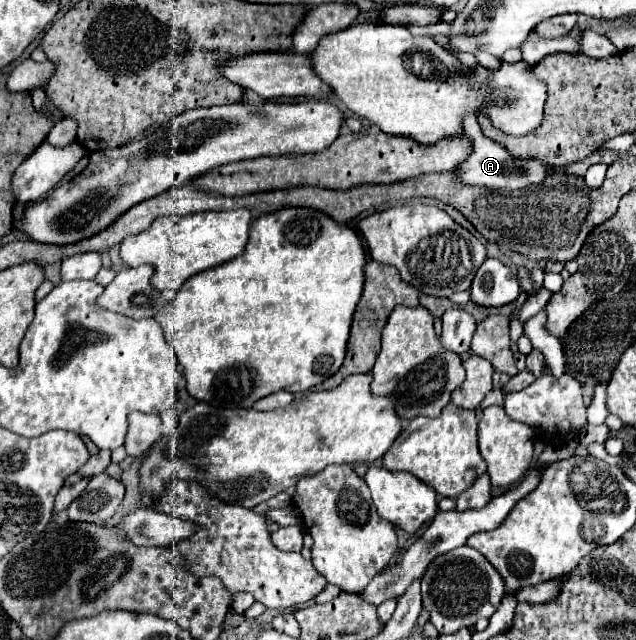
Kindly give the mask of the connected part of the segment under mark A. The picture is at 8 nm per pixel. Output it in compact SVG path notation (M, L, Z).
M474 126L474 130L470 130L468 136L474 138L474 150L464 162L460 162L454 168L456 180L460 180L466 186L480 186L488 190L520 190L532 184L542 184L554 170L560 170L558 166L550 166L540 158L514 158L504 146L486 138L480 126Z

